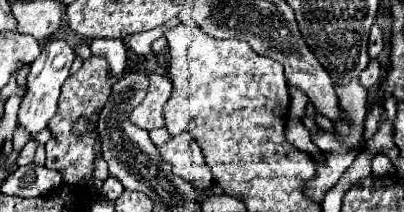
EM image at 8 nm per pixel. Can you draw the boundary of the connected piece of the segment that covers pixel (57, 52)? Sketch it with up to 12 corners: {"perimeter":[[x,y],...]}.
{"perimeter":[[49,39],[31,63],[17,125],[31,139],[57,113],[75,51]]}

